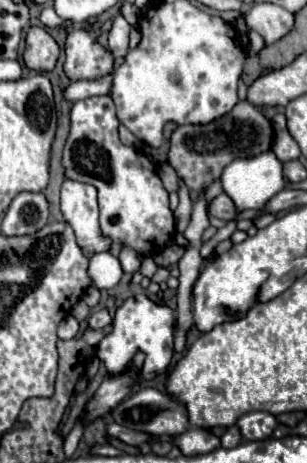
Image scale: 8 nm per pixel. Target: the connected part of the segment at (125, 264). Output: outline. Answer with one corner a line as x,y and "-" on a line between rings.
122,250
118,258
120,258
122,270
124,270
126,274
134,274
134,272
138,272
140,262
142,262
142,256
140,256
140,254
136,254
134,250

